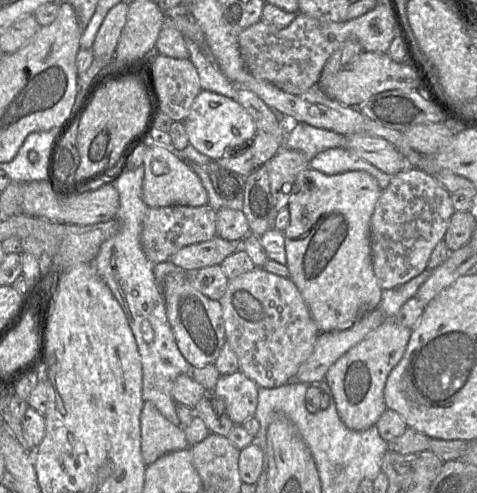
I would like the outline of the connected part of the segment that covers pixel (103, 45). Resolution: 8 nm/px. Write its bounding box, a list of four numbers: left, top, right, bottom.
[91,1,129,63]

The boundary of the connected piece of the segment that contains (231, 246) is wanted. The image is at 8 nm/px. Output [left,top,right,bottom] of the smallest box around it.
[169,236,239,271]

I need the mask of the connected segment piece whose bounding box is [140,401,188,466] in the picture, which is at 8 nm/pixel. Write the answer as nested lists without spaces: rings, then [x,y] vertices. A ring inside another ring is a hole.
[[[144,401],[140,430],[141,454],[146,466],[166,453],[188,447],[184,427],[167,420],[151,401]]]

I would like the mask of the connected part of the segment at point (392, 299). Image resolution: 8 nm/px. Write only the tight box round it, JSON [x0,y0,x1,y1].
[379,270,433,319]

